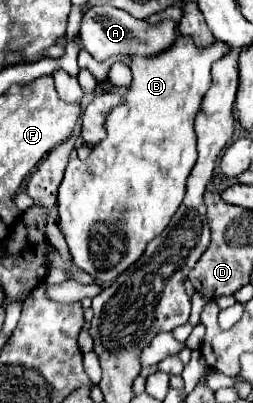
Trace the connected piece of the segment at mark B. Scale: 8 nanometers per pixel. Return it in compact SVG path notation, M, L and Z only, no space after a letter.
M180 36L176 44L154 58L132 58L132 86L126 92L126 102L108 114L108 136L96 144L86 160L70 160L64 180L58 188L58 226L68 242L72 262L90 274L94 280L116 280L130 268L148 246L150 240L162 234L170 218L180 208L186 194L186 180L196 164L196 134L194 116L200 108L202 94L210 84L212 64L228 52L216 42L212 48L196 48L188 36Z

